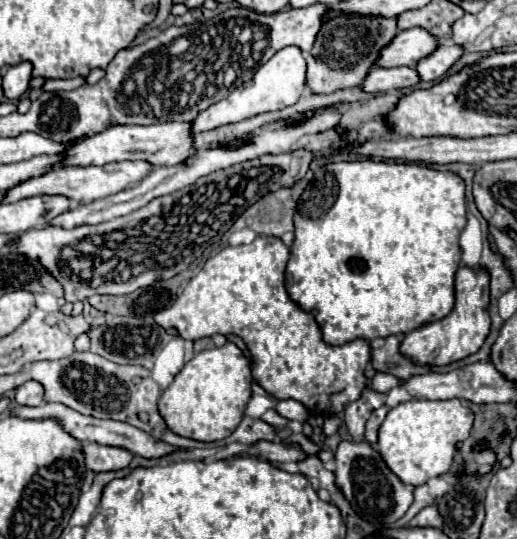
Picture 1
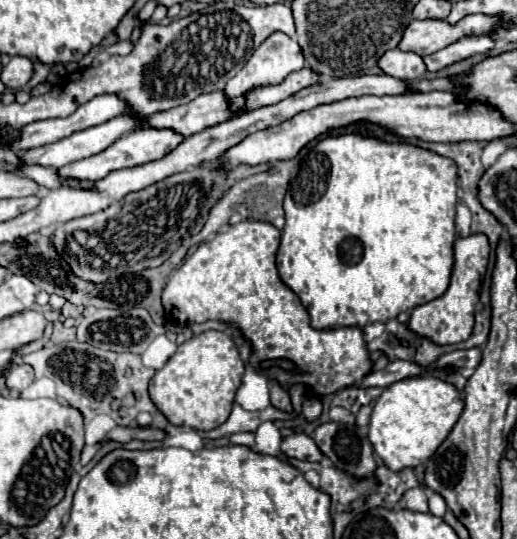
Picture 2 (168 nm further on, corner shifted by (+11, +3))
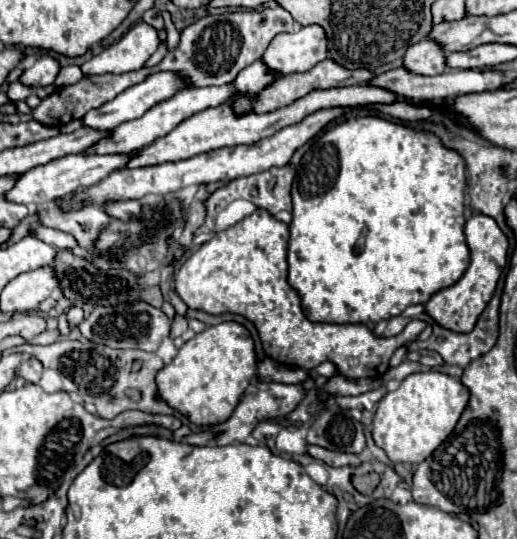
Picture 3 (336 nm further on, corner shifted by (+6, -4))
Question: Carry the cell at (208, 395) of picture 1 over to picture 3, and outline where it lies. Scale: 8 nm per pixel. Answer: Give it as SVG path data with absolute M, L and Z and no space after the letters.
M222 322L208 326L178 350L174 360L166 364L158 376L158 392L180 414L196 426L212 426L230 418L240 396L256 376L256 352L250 332L238 322Z

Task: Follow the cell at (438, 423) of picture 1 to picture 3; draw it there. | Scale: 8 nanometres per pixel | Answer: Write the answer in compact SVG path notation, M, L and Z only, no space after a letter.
M438 370L428 372L414 372L406 376L400 386L388 392L376 408L374 414L374 428L372 438L376 446L380 446L390 462L422 462L430 452L434 452L446 436L454 430L462 410L466 408L470 398L468 388Z

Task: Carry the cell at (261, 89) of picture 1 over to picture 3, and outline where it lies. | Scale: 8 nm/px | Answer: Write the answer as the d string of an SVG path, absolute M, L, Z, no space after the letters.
M312 24L290 34L278 34L266 48L262 60L272 72L286 76L292 72L306 72L328 56L326 30Z

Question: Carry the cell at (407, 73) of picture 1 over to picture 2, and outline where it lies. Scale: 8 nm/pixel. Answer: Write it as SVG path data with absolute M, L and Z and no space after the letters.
M391 49L377 61L377 67L383 73L389 73L389 77L401 77L401 81L413 81L427 73L425 63L415 53L405 53L399 49Z

